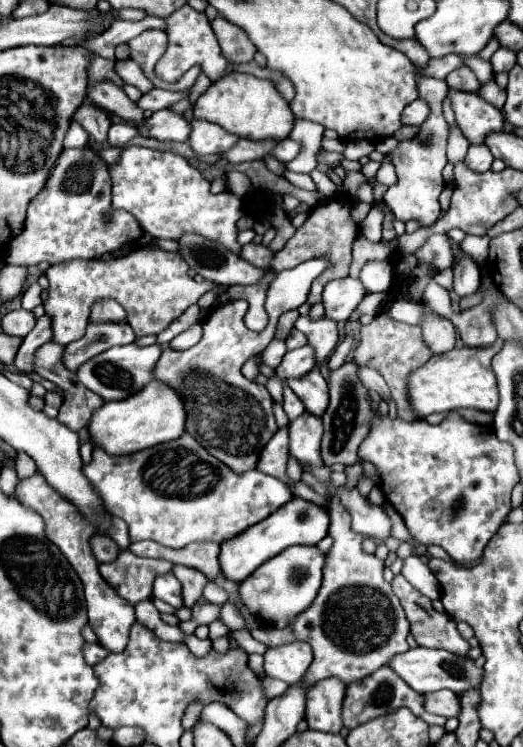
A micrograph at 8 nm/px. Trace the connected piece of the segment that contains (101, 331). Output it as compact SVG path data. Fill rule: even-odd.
M89 321L85 335L79 341L69 343L63 353L63 363L69 371L77 371L79 365L87 363L89 359L97 357L99 353L115 347L127 345L135 341L135 333L129 323L113 323L113 321Z

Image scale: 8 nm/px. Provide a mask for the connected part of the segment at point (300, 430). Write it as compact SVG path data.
M303 413L291 425L289 437L289 455L293 455L301 467L321 467L321 437L323 437L323 423L311 413Z

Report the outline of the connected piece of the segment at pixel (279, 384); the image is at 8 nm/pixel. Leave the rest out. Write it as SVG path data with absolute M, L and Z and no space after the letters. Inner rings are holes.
M277 375L269 377L269 381L267 381L265 387L267 387L267 391L271 393L271 397L273 397L275 403L281 403L281 401L283 401L283 381L281 381Z

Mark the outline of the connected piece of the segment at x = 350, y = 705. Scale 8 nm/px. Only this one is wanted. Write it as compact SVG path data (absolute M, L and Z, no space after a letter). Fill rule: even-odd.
M381 667L377 669L373 675L357 681L357 683L351 683L347 685L347 695L345 695L345 709L343 709L343 723L345 727L349 729L355 729L371 719L377 719L381 715L387 715L387 713L393 713L401 707L407 707L411 709L417 717L421 717L423 721L427 721L429 725L445 725L445 717L437 717L429 711L425 711L425 695L423 693L417 693L413 691L391 667Z

